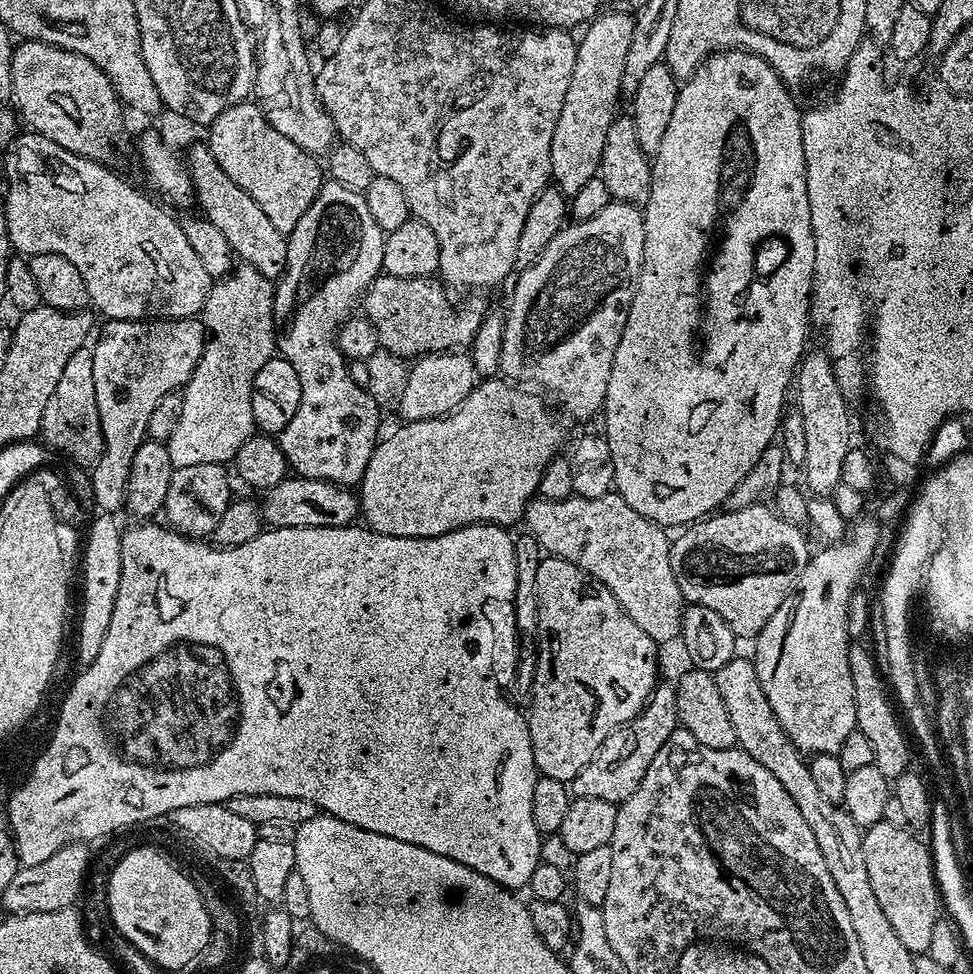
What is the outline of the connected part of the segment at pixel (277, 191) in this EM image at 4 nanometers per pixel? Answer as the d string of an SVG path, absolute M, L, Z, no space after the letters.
M252 102L235 104L218 118L214 118L207 129L206 143L218 166L226 172L262 210L266 210L266 218L278 231L285 234L298 226L298 218L306 214L306 210L314 202L320 192L322 183L322 164L313 153L302 150L286 134L278 134L274 126L265 118L263 110Z

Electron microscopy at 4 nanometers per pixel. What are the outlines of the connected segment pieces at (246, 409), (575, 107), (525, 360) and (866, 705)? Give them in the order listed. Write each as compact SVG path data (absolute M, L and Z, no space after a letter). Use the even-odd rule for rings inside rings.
M241 263L239 266L233 267L231 273L225 276L224 279L213 283L210 294L204 303L202 319L206 329L204 353L198 362L198 366L194 370L194 374L189 378L188 383L185 384L182 389L184 398L182 402L182 419L180 419L178 426L174 429L174 434L166 442L173 469L181 468L182 466L224 464L225 462L231 461L233 457L235 457L236 451L242 446L242 442L246 442L253 435L251 432L254 432L254 425L252 422L252 383L254 382L254 374L258 374L258 370L262 370L262 366L266 366L266 362L273 359L274 356L274 332L272 336L272 320L274 321L273 281L266 279L262 274L258 274L258 270L254 270L248 264Z
M601 11L583 29L584 37L579 37L570 90L566 90L566 102L562 102L562 114L558 114L558 126L554 126L554 142L550 146L551 179L555 187L569 198L578 194L578 190L599 173L606 130L610 130L610 122L618 115L616 103L622 100L622 70L626 66L626 50L630 50L636 22L624 12L608 11Z
M610 202L602 214L564 227L542 250L542 258L515 277L512 305L500 340L499 375L517 386L549 392L576 420L588 420L595 412L597 415L604 407L614 350L618 350L634 302L643 257L644 214L635 204Z
M852 642L848 645L848 661L850 674L854 682L854 702L856 703L856 726L859 732L866 734L870 746L874 750L874 764L889 782L897 776L909 771L908 740L909 733L898 715L897 705L890 695L885 673L876 665L876 660L863 648L863 643Z

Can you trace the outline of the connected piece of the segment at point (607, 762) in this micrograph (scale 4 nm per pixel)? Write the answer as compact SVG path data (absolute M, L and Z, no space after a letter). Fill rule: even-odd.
M657 683L652 697L640 714L629 724L622 725L606 738L600 747L600 753L570 782L573 797L602 798L606 802L620 805L634 790L638 790L638 782L646 778L646 770L650 770L650 762L654 762L654 754L662 750L666 738L676 731L676 689L671 683Z

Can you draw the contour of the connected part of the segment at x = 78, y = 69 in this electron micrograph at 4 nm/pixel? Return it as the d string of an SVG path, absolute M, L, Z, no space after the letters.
M24 40L13 49L11 84L13 105L31 131L50 138L64 149L88 160L108 161L114 138L124 126L124 108L108 78L97 65L79 54L64 51L54 45L39 40Z

